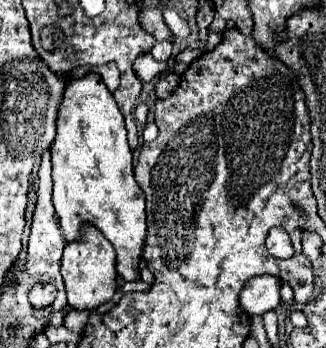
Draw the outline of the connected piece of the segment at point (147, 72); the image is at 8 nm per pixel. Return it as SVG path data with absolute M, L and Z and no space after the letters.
M150 52L144 54L144 56L140 56L140 60L136 60L136 64L134 64L134 72L136 72L136 76L138 76L140 82L150 82L160 72L166 72L166 70L168 70L168 66L164 62L156 62Z

